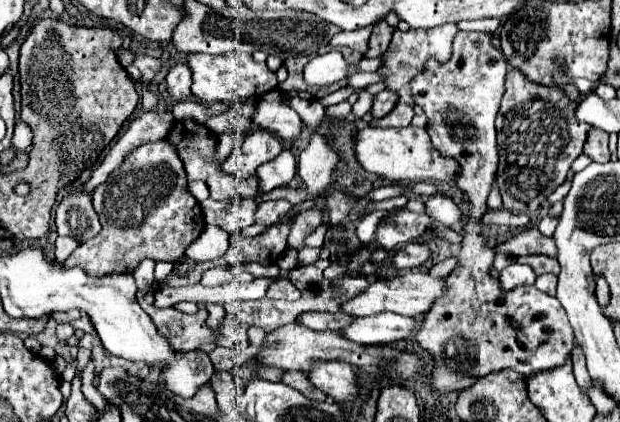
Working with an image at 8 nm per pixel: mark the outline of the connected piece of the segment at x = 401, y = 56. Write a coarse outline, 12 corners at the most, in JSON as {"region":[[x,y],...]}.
{"region":[[455,24],[393,32],[379,68],[399,92],[391,114],[375,126],[409,126],[411,80],[429,58],[447,62]]}

